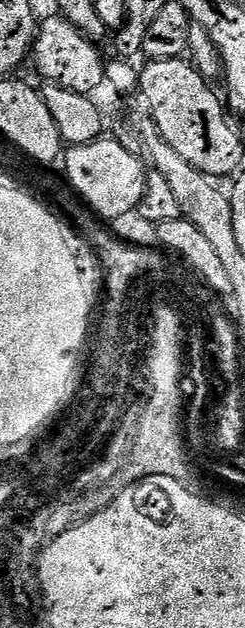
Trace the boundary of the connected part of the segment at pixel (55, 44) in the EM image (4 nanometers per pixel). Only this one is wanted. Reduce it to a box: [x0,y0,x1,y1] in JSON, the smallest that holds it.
[31,16,106,95]

